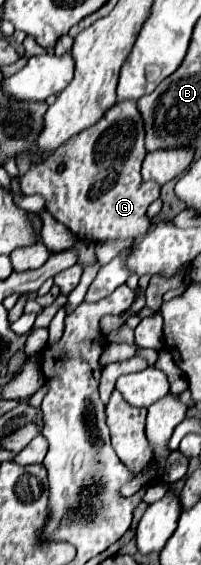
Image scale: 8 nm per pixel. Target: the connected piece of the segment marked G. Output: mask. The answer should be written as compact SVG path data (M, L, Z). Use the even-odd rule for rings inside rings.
M118 101L106 111L104 119L62 147L58 159L62 159L64 171L58 173L50 163L42 163L42 167L32 167L22 177L20 187L26 195L42 195L46 199L46 211L78 239L138 239L150 231L152 219L146 215L146 209L160 197L156 183L142 183L140 167L144 157L142 117L136 101ZM110 167L118 173L116 181L110 181Z

